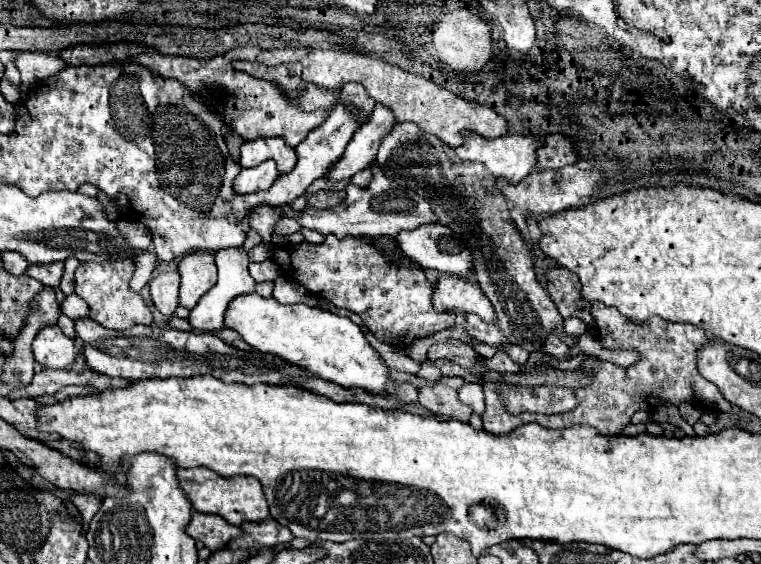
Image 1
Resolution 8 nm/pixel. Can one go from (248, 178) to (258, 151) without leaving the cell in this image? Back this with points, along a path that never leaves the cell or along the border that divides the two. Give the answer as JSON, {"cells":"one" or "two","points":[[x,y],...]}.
{"cells":"two","points":[[241,168],[256,167],[260,164],[263,164],[266,160],[274,160],[274,162],[276,162],[277,164],[278,172],[281,175]]}

